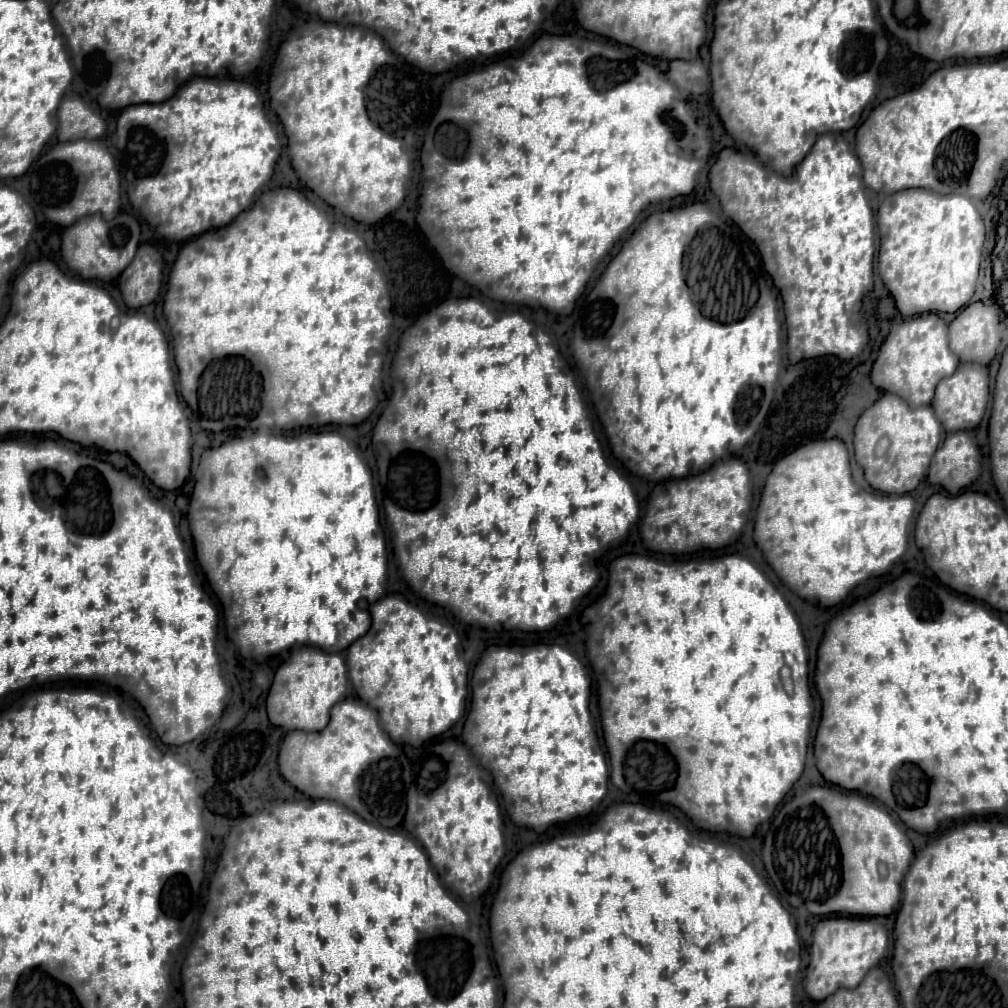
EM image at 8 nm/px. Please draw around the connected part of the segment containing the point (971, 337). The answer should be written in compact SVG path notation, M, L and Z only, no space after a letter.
M972 302L966 308L962 308L950 322L950 348L952 352L956 352L960 362L976 360L986 366L996 356L998 344L1000 344L1000 318L994 304Z

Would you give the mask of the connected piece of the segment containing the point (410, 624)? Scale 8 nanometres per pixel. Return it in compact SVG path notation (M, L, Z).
M384 596L380 598L372 610L372 626L370 630L352 642L346 650L346 664L350 682L358 694L358 698L376 708L380 714L380 724L392 736L394 742L404 742L410 746L422 744L424 740L446 732L454 726L466 706L466 682L468 682L468 668L460 654L460 640L452 626L442 624L434 618L424 616L418 608L408 604L398 596Z

